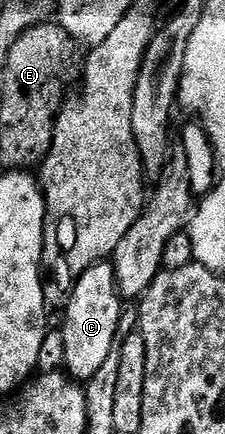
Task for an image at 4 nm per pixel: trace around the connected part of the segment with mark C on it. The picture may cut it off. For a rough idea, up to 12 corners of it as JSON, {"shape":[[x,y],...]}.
{"shape":[[111,264],[76,280],[64,364],[87,383],[117,344],[122,298]]}

